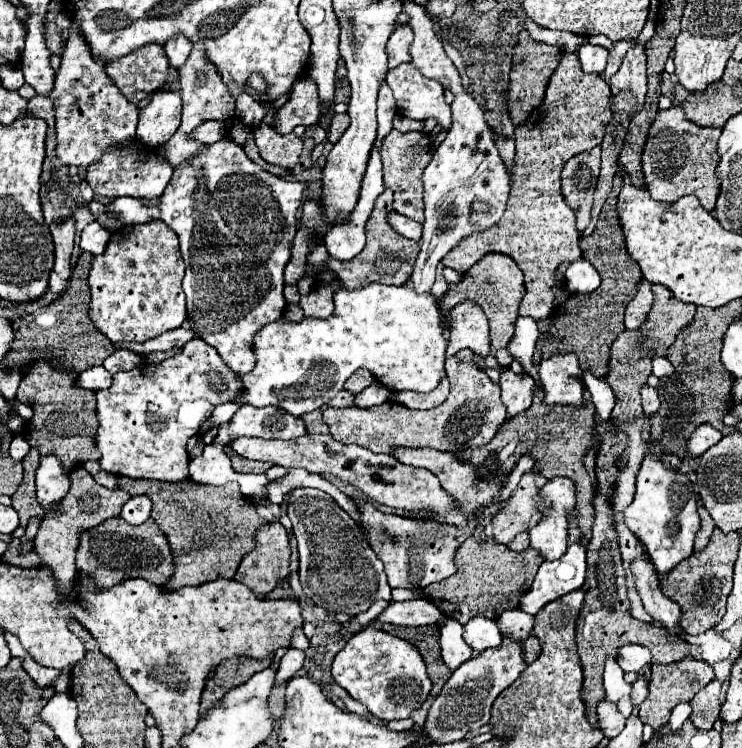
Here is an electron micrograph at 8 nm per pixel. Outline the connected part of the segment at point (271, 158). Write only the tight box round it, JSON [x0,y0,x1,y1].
[254,122,302,168]

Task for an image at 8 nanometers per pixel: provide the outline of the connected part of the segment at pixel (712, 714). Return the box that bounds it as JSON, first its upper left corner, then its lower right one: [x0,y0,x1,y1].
[690,680,722,730]

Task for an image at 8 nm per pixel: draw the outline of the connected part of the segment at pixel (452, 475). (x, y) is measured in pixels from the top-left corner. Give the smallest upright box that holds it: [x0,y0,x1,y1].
[392,448,506,518]

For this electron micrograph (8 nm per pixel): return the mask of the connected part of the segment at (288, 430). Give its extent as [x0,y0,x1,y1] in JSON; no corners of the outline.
[218,404,304,444]

